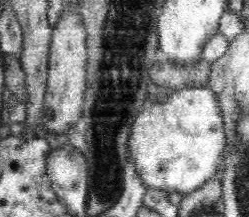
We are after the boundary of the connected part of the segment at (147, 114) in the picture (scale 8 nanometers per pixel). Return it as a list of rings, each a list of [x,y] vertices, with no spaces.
[[[203,84],[203,86],[174,90],[165,102],[154,105],[145,104],[137,110],[137,117],[131,124],[127,139],[127,160],[133,163],[135,173],[146,189],[166,193],[176,192],[185,196],[196,193],[206,182],[221,174],[229,142],[227,131],[225,131],[227,123],[225,123],[218,96],[208,84]]]

